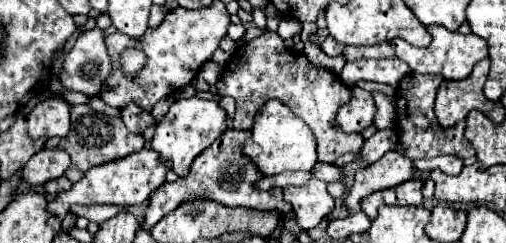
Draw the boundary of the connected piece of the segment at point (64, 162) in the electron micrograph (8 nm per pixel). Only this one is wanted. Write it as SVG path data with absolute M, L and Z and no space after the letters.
M55 148L55 150L41 150L37 152L29 164L25 164L23 168L23 180L29 186L39 186L45 184L49 180L61 178L65 174L65 170L69 168L69 156L67 152Z

